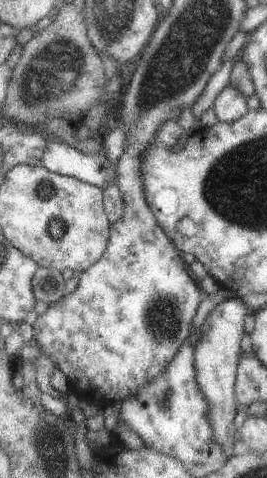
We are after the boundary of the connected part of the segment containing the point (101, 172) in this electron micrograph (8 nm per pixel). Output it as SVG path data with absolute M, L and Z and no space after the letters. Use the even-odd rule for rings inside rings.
M48 141L39 158L39 166L47 171L97 186L99 189L112 183L114 178L114 168L108 166L103 152L87 155L63 141Z

